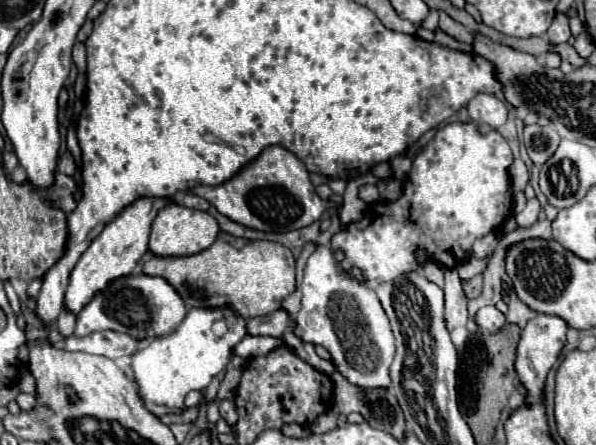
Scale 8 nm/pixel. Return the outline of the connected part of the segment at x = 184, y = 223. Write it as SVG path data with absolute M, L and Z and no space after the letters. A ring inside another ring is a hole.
M169 203L165 209L161 209L157 213L157 217L153 221L151 237L149 237L149 251L157 257L195 255L195 253L207 249L215 241L217 235L219 235L219 225L209 213Z

